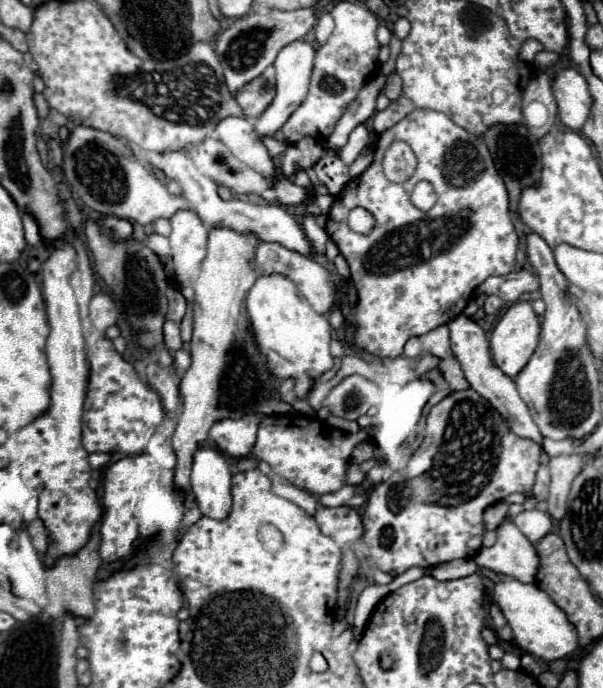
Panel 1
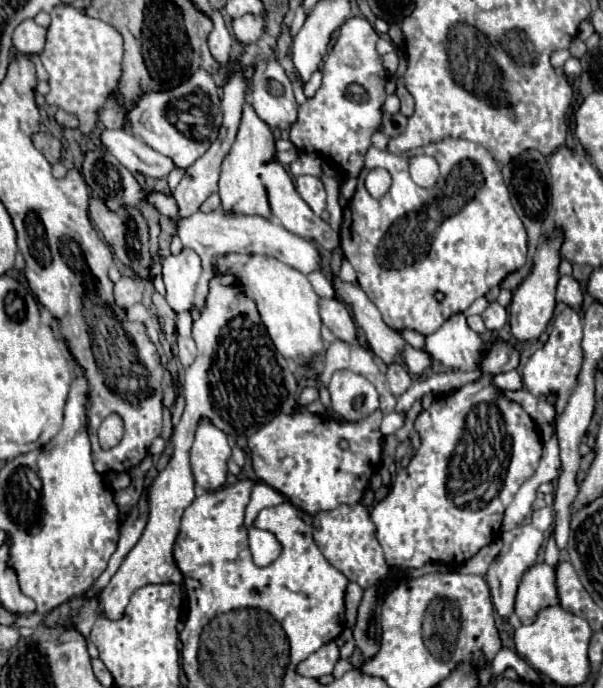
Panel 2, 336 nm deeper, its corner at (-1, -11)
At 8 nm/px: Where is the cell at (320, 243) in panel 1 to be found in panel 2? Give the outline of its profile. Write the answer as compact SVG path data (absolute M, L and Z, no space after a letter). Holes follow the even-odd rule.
M297 176L295 178L295 188L299 192L299 196L309 204L309 208L321 216L321 212L325 210L325 188L323 182L315 176Z

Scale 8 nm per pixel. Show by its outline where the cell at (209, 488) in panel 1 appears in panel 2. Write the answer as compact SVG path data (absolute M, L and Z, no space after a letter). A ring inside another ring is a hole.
M203 420L195 432L191 448L191 470L195 484L207 492L219 490L227 480L227 460L231 458L231 446L227 434Z

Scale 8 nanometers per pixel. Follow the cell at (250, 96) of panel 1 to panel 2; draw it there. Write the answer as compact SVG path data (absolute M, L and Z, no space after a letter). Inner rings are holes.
M269 60L263 70L255 74L247 100L257 116L271 128L287 130L297 120L293 84L277 60Z

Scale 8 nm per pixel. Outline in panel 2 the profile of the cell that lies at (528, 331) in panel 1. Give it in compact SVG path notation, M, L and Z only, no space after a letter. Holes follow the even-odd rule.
M555 234L549 240L545 240L543 246L541 246L541 250L535 256L533 272L513 292L513 300L509 304L509 324L511 324L511 336L517 342L531 344L531 342L539 340L539 336L545 332L549 320L553 318L553 310L555 310L555 286L557 286L557 280L559 280L557 266L561 262L559 246L561 246L561 236L559 234Z

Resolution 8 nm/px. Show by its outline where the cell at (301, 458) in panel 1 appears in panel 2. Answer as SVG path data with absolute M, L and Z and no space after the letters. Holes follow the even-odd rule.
M311 412L275 416L249 438L247 446L251 450L255 474L259 480L281 492L291 504L309 514L331 510L341 504L357 504L363 496L367 480L371 478L371 466L375 470L375 464L381 458L381 442L377 446L377 458L371 460L371 456L341 450L339 440L345 438L341 430L341 420L321 418Z

